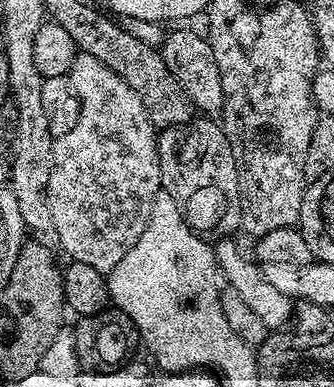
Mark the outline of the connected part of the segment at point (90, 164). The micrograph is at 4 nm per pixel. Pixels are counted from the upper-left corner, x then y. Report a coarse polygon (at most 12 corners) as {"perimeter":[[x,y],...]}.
{"perimeter":[[80,51],[78,125],[48,204],[71,262],[107,273],[162,190],[142,97]]}

